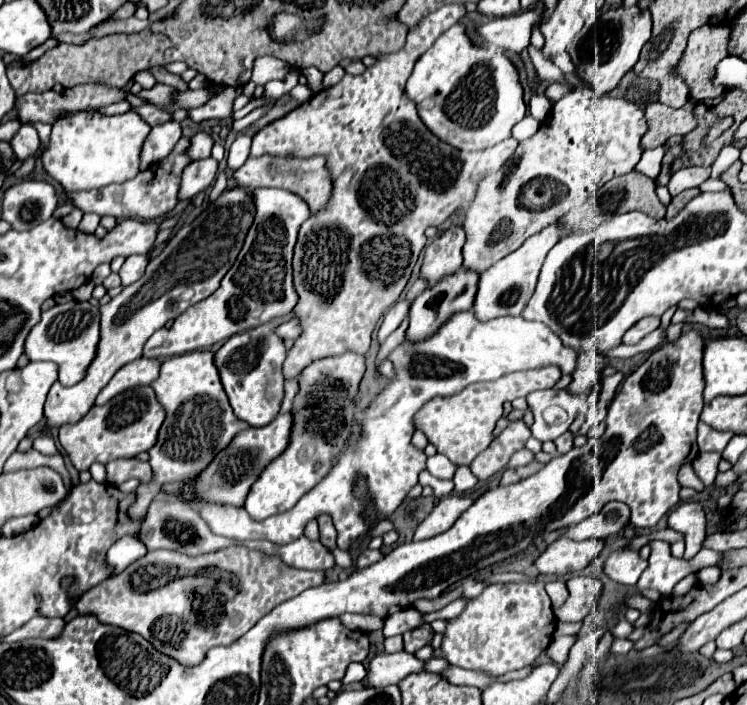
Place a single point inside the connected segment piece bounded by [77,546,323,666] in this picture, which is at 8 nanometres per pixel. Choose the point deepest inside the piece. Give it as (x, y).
(183, 605)

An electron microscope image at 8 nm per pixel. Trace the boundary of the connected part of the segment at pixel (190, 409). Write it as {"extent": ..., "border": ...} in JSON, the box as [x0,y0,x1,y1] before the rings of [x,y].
{"extent":[149,350,247,484],"border":[[[195,350],[167,358],[161,364],[159,378],[151,384],[157,400],[167,410],[167,418],[159,430],[159,440],[149,450],[153,476],[161,484],[191,482],[237,432],[247,428],[247,424],[235,418],[229,406],[213,356],[215,354],[209,350]]]}

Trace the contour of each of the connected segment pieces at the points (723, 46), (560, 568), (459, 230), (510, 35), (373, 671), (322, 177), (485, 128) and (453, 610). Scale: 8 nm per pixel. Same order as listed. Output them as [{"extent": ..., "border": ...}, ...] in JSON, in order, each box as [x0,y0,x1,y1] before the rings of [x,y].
[{"extent":[679,25,729,102],"border":[[[705,25],[697,28],[689,36],[687,50],[679,64],[679,76],[691,88],[691,98],[695,102],[711,100],[721,96],[723,88],[713,88],[713,68],[717,68],[719,60],[729,56],[729,25]]]},{"extent":[533,538,603,576],"border":[[[559,538],[547,546],[547,550],[533,562],[539,574],[565,576],[583,570],[599,552],[603,550],[603,540],[583,540],[573,542],[569,538]]]},{"extent":[421,226,465,284],"border":[[[451,226],[443,234],[439,234],[427,248],[421,266],[421,276],[429,280],[429,284],[441,280],[443,276],[453,274],[461,268],[461,248],[465,244],[463,226]]]},{"extent":[477,6,545,52],"border":[[[537,6],[513,16],[493,18],[481,24],[477,32],[487,44],[497,44],[497,48],[521,52],[523,48],[529,46],[531,32],[535,26],[541,24],[543,12],[545,12],[545,6]]]},{"extent":[363,650,423,688],"border":[[[403,650],[395,652],[395,654],[383,652],[369,662],[363,686],[385,688],[389,684],[401,682],[405,676],[409,676],[413,672],[421,672],[421,668],[423,668],[423,662],[417,660],[409,652],[403,652]]]},{"extent":[235,156,333,214],"border":[[[259,156],[259,158],[247,158],[247,162],[235,170],[235,182],[243,188],[281,188],[289,190],[297,196],[301,196],[309,208],[311,214],[321,212],[321,208],[327,208],[329,204],[329,192],[333,190],[333,180],[329,176],[329,170],[325,166],[323,156],[311,156],[311,158],[295,158],[295,156]]]},{"extent":[405,22,525,150],"border":[[[461,22],[447,28],[415,62],[405,92],[417,104],[425,126],[459,150],[483,150],[511,138],[513,126],[525,116],[517,68],[503,52],[475,46]]]},{"extent":[423,598,467,624],"border":[[[459,598],[459,600],[453,600],[449,606],[445,606],[443,610],[439,610],[439,612],[433,612],[433,614],[427,614],[425,618],[423,618],[423,622],[427,622],[427,624],[431,624],[433,620],[451,620],[451,618],[455,618],[463,608],[465,608],[465,604],[467,604],[467,600],[465,598]]]}]

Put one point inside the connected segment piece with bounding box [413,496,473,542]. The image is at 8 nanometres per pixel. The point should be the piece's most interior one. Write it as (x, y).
(444, 515)

